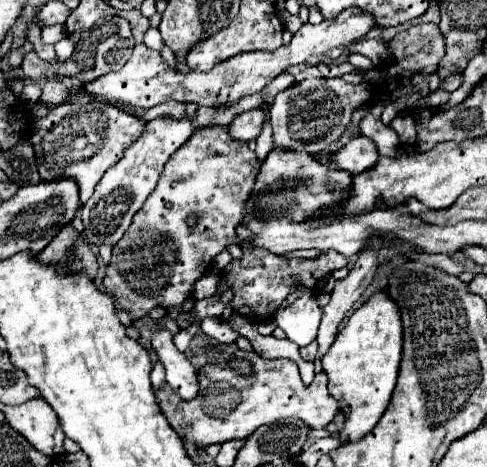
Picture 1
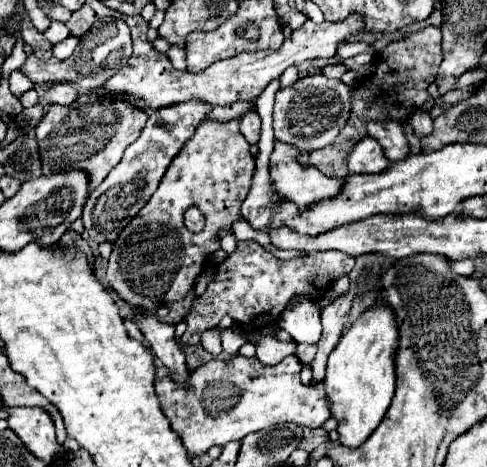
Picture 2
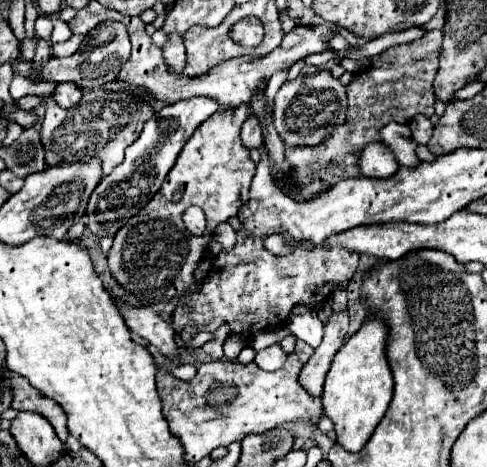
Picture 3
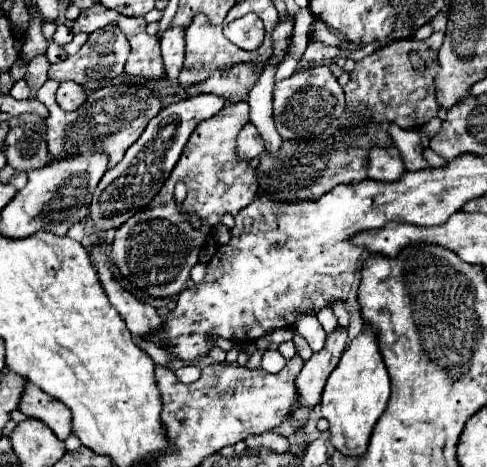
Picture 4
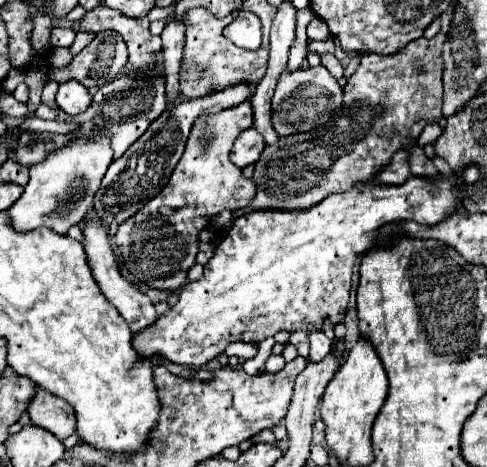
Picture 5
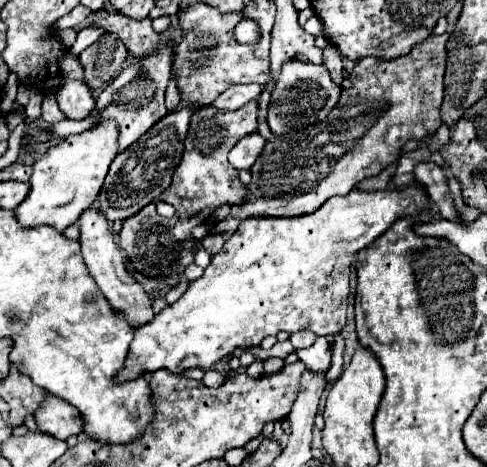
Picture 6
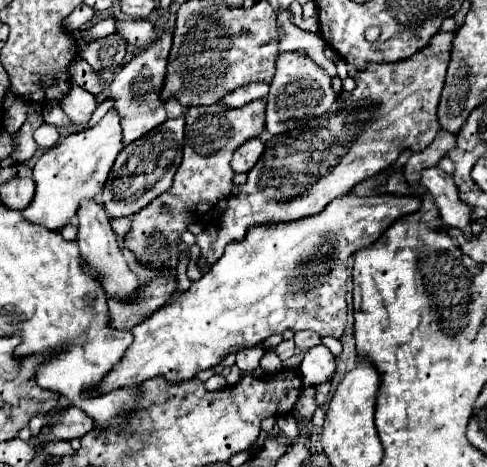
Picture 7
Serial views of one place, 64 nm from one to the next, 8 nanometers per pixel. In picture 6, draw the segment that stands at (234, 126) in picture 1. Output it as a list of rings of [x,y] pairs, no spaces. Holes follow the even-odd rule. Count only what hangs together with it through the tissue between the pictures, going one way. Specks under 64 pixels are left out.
[[[252,134],[252,136],[244,136],[230,152],[230,164],[236,170],[248,170],[252,168],[252,164],[256,162],[256,158],[260,156],[262,148],[264,148],[266,140],[260,134]]]

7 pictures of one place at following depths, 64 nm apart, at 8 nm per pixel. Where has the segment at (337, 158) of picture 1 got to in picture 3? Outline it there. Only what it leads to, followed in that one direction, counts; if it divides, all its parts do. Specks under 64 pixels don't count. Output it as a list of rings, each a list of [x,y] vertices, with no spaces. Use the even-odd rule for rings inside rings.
[[[368,144],[360,156],[362,176],[390,178],[398,172],[398,162],[386,144]]]

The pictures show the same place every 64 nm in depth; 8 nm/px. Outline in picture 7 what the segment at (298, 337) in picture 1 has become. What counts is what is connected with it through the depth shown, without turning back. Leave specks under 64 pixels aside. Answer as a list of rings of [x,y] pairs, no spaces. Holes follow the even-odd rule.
[[[324,344],[310,348],[302,356],[304,356],[304,360],[300,364],[300,376],[302,376],[302,382],[306,386],[324,384],[334,376],[336,360],[334,360],[332,352]]]

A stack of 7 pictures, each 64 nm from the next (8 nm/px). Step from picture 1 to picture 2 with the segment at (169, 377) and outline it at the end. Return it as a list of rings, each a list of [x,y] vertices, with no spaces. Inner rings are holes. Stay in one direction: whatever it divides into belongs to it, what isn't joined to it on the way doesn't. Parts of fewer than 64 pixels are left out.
[[[146,316],[146,320],[136,320],[138,330],[148,340],[152,352],[170,368],[170,378],[174,382],[186,382],[190,378],[186,358],[176,342],[174,326],[160,322],[156,316]]]

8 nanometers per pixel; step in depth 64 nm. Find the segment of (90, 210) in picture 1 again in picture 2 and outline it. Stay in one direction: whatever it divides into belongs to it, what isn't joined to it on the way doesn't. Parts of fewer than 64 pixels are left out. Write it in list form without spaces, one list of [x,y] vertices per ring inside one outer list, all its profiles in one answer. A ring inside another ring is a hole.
[[[200,100],[192,102],[180,102],[172,104],[160,110],[150,112],[150,118],[140,134],[140,138],[124,152],[122,162],[110,170],[110,174],[104,178],[104,182],[92,190],[84,204],[82,220],[84,228],[94,242],[116,242],[122,228],[140,212],[140,208],[152,198],[156,192],[164,172],[168,170],[174,156],[180,152],[180,148],[188,142],[188,138],[194,134],[198,124],[204,120],[208,112],[212,112],[214,106],[208,106]]]

